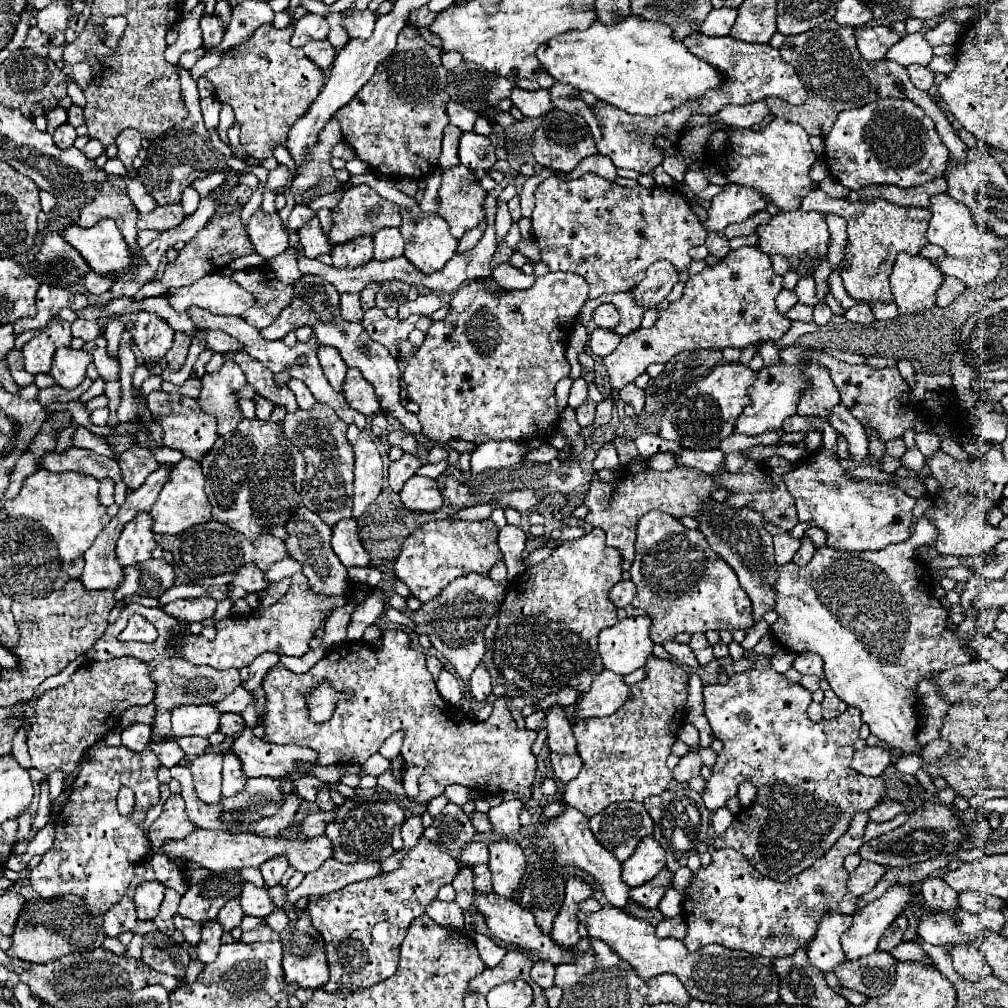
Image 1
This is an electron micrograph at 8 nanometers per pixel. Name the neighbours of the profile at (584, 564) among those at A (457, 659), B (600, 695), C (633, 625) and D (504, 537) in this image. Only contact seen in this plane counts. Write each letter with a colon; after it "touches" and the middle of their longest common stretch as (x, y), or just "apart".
A: touches (504, 593)
B: touches (592, 682)
C: touches (597, 643)
D: touches (516, 576)

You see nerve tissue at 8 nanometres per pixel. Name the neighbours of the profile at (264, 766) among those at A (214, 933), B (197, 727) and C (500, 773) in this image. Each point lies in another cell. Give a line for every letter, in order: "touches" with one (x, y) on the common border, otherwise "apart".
A: apart
B: apart
C: touches (295, 745)

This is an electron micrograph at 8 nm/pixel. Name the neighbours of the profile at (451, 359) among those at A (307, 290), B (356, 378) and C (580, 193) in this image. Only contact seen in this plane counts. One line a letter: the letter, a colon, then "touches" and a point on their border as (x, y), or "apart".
A: touches (420, 423)
B: apart
C: touches (578, 274)

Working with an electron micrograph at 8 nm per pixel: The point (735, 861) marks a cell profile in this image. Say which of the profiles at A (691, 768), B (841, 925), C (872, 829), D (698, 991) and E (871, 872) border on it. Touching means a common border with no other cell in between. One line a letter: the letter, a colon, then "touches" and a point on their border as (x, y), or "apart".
A: apart
B: touches (820, 921)
C: touches (863, 833)
D: touches (726, 948)
E: touches (848, 890)

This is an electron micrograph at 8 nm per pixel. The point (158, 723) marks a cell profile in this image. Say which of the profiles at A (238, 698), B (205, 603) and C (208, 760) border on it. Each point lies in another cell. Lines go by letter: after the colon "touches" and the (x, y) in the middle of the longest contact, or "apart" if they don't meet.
A: touches (229, 694)
B: touches (170, 615)
C: apart

